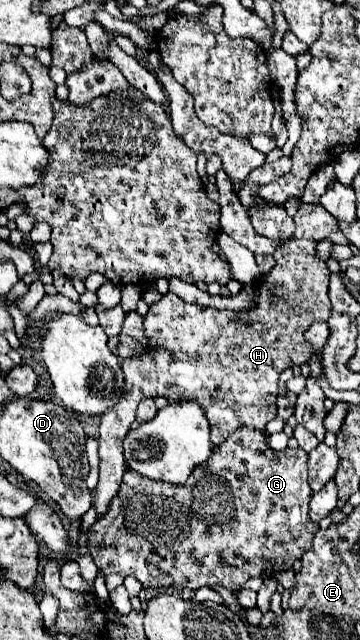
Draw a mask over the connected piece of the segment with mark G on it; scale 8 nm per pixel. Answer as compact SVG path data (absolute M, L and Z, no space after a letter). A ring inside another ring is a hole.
M239 427L239 431L231 433L227 437L227 441L223 445L219 445L211 459L203 465L197 467L185 485L171 485L171 483L159 483L153 479L147 479L143 475L139 475L137 471L133 471L131 467L127 467L119 493L117 497L111 501L107 515L103 515L101 519L97 519L89 529L87 529L87 549L95 561L95 565L103 571L103 573L119 573L123 577L131 575L135 579L139 579L143 583L143 587L187 587L187 589L197 589L197 587L215 587L221 585L229 591L239 591L239 587L245 585L245 581L249 581L251 577L257 575L277 575L281 569L291 569L293 563L297 559L303 557L303 553L311 547L311 539L315 535L315 523L309 517L309 497L311 497L311 487L308 483L308 466L307 453L303 449L283 449L283 451L273 451L265 445L263 435L259 435L259 431L251 431L251 427Z

